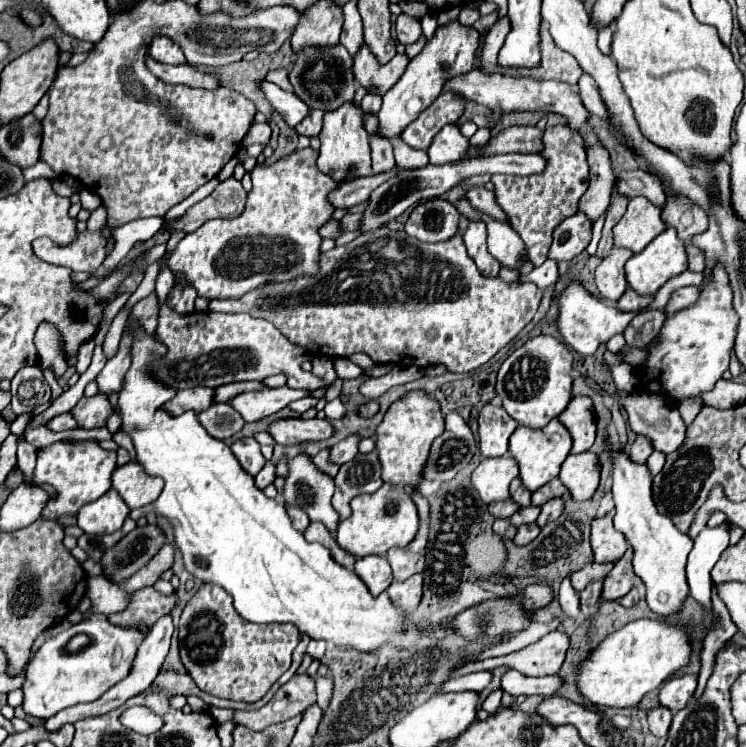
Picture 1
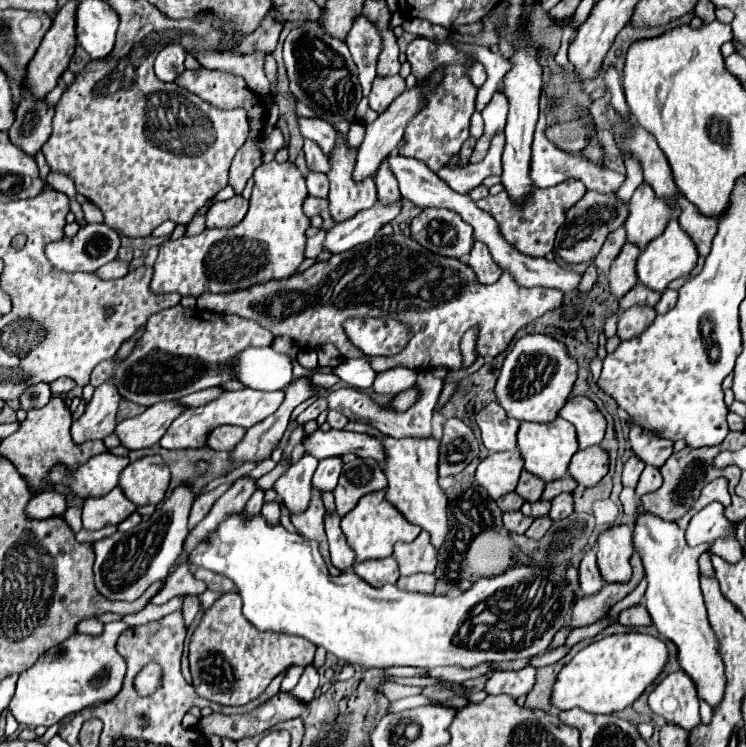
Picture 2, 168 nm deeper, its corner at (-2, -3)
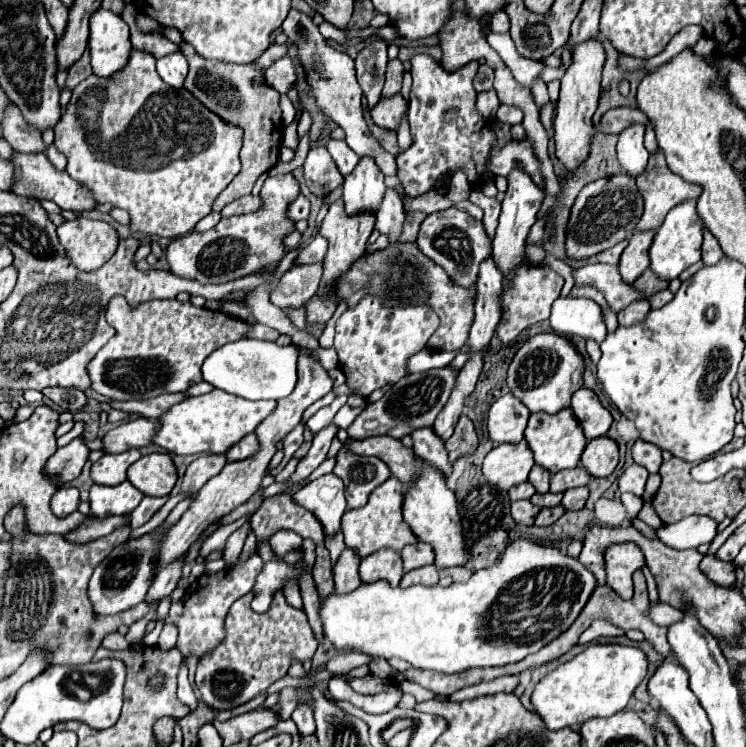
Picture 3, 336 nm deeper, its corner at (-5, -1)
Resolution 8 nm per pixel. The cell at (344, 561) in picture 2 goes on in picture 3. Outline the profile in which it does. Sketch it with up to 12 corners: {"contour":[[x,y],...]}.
{"contour":[[346,548],[334,568],[338,594],[362,586],[360,558]]}

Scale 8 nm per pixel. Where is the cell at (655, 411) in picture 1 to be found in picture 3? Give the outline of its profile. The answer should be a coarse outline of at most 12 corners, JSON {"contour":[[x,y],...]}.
{"contour":[[636,440],[632,458],[650,474],[662,464],[662,450]]}

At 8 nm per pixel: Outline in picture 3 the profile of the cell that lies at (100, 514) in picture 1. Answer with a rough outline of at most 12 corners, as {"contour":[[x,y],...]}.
{"contour":[[128,480],[90,488],[92,514],[130,514],[144,494]]}

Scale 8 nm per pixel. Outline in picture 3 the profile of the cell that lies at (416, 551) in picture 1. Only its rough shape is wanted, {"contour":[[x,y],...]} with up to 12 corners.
{"contour":[[426,542],[404,546],[400,554],[406,572],[434,564],[434,550]]}

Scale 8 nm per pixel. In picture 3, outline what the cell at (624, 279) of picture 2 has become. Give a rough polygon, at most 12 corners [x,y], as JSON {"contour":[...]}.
{"contour":[[636,230],[620,258],[620,274],[632,284],[650,266],[652,230]]}

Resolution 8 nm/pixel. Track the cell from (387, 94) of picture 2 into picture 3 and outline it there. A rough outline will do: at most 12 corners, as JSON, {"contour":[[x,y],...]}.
{"contour":[[402,94],[382,98],[372,120],[384,130],[398,132],[408,106]]}

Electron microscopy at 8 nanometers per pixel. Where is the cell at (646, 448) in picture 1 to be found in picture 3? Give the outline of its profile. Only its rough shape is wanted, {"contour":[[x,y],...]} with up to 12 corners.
{"contour":[[632,464],[618,478],[620,492],[642,498],[648,472]]}

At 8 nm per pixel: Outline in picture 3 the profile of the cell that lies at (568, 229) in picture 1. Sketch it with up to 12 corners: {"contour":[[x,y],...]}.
{"contour":[[628,174],[584,186],[566,234],[572,260],[628,240],[644,200]]}

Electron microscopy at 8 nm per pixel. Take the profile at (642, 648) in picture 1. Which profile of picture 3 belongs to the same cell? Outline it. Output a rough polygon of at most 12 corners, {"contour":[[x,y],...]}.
{"contour":[[594,644],[532,692],[548,730],[624,710],[640,648]]}

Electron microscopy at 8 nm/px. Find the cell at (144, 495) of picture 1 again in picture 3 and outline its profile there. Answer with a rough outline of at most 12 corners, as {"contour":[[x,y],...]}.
{"contour":[[148,454],[128,468],[146,496],[168,496],[178,472],[168,454]]}

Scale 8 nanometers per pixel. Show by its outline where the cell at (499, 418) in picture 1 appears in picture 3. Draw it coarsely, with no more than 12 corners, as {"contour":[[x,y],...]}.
{"contour":[[516,396],[498,398],[488,412],[492,442],[520,442],[528,408]]}

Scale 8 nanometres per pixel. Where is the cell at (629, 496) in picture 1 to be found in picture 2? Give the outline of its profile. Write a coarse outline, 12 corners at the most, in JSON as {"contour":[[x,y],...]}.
{"contour":[[635,518],[645,606],[715,708],[725,674],[699,586],[675,522]]}

